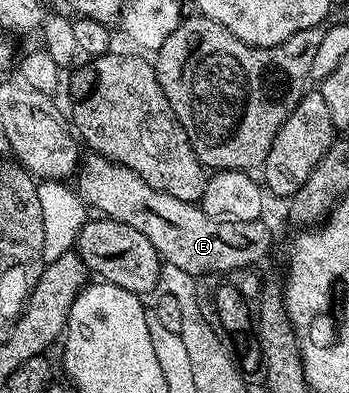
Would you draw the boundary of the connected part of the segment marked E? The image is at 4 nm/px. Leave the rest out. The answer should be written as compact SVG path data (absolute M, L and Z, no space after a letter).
M89 154L86 155L86 157L86 160L84 157L84 159L80 161L79 167L75 172L75 181L77 180L77 184L75 183L75 191L77 195L81 197L82 201L84 201L90 209L98 208L98 210L101 211L98 213L100 213L102 217L110 220L118 220L127 226L135 226L135 230L139 230L139 234L146 236L146 238L148 238L151 242L151 246L155 246L155 250L160 254L164 263L170 264L171 266L179 266L179 270L187 270L187 274L191 274L194 278L200 278L210 274L227 274L235 272L235 269L237 268L243 268L259 261L268 250L271 242L271 232L265 224L266 221L264 219L244 221L211 219L211 217L208 216L196 203L188 200L180 200L179 198L171 198L171 194L163 194L159 190L155 190L151 186L147 186L147 182L143 182L143 178L139 178L139 176L131 171L131 169L127 166L117 164L114 160L109 160L105 156L98 156L96 154Z

